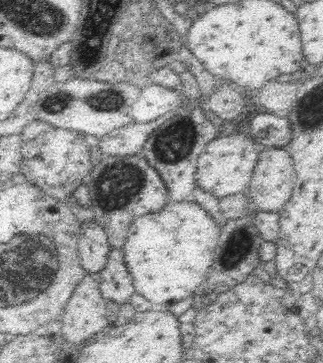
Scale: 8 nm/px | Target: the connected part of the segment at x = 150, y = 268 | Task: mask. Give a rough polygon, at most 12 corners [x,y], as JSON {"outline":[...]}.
{"outline":[[194,202],[135,218],[124,245],[150,302],[204,289],[222,222]]}

